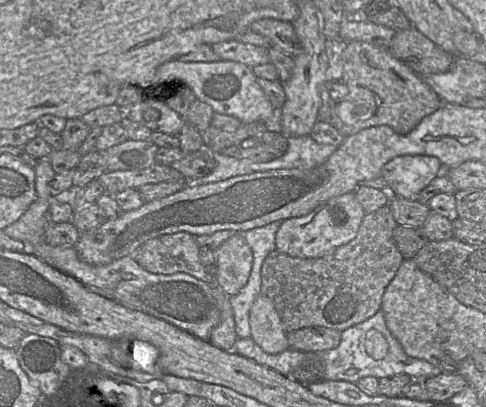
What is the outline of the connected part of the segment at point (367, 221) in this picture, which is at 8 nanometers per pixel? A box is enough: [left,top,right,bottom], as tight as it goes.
[261,204,404,332]

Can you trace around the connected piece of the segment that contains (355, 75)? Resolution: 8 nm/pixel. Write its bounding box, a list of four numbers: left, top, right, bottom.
[332,40,444,137]

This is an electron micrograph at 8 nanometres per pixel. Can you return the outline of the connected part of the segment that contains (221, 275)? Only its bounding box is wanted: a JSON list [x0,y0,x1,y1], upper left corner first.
[215,233,253,296]

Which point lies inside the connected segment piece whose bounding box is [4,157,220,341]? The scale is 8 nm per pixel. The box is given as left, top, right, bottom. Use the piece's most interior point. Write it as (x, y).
(189, 303)

